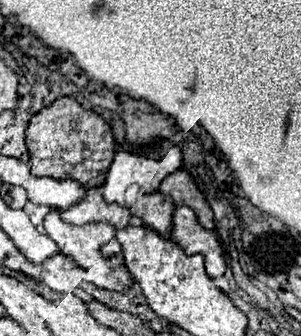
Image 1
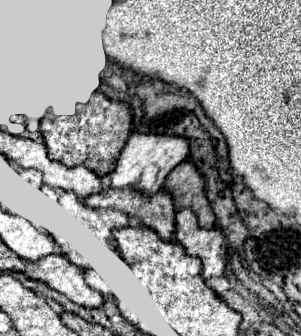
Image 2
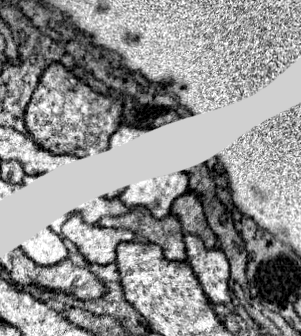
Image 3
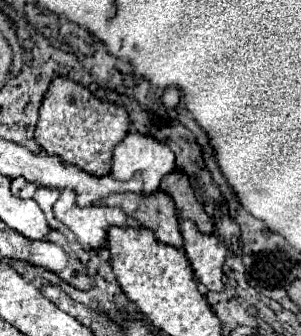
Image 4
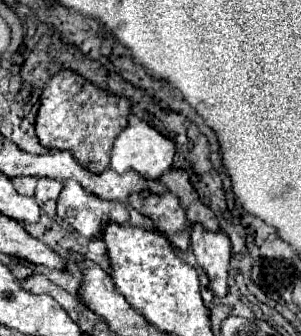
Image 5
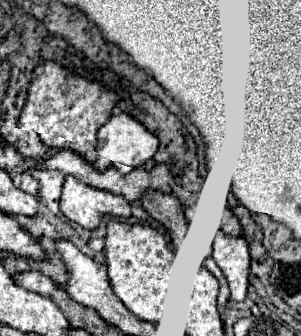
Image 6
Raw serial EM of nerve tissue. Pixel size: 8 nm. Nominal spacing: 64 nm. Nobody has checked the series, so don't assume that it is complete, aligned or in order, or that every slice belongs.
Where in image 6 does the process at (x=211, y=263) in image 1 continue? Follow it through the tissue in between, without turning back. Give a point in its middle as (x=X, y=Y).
(x=233, y=255)

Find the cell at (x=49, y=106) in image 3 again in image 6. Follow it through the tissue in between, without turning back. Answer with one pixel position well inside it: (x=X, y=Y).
(x=64, y=111)

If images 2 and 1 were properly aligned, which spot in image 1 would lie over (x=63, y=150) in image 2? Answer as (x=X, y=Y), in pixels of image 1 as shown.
(x=50, y=164)

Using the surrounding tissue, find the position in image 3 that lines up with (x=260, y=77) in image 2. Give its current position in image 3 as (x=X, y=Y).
(x=244, y=73)

